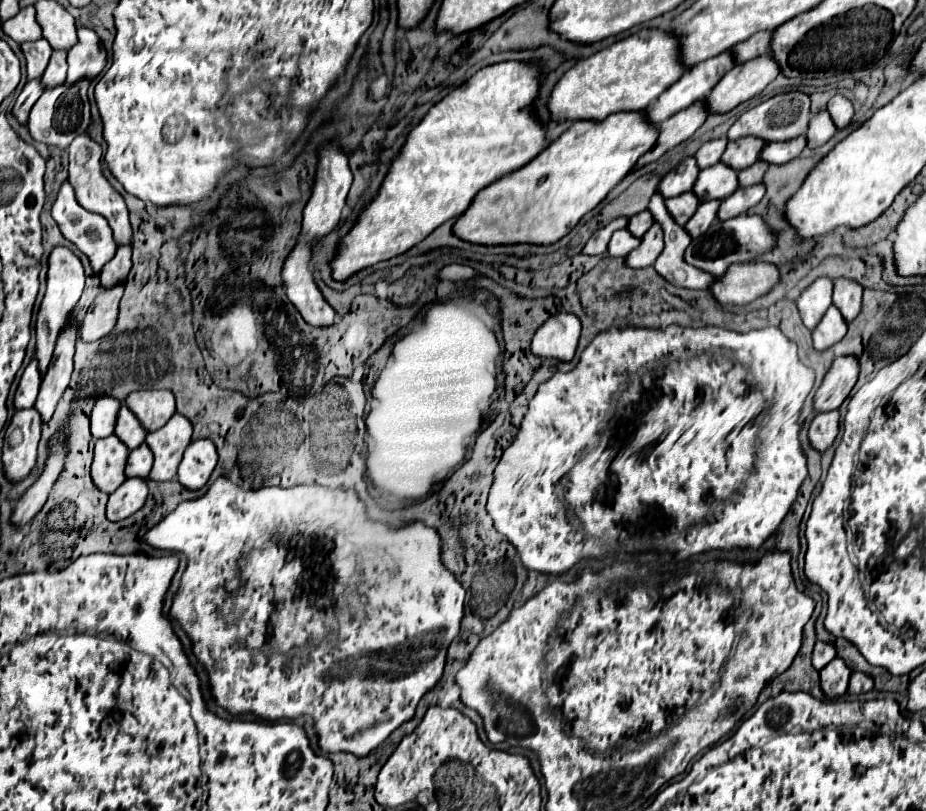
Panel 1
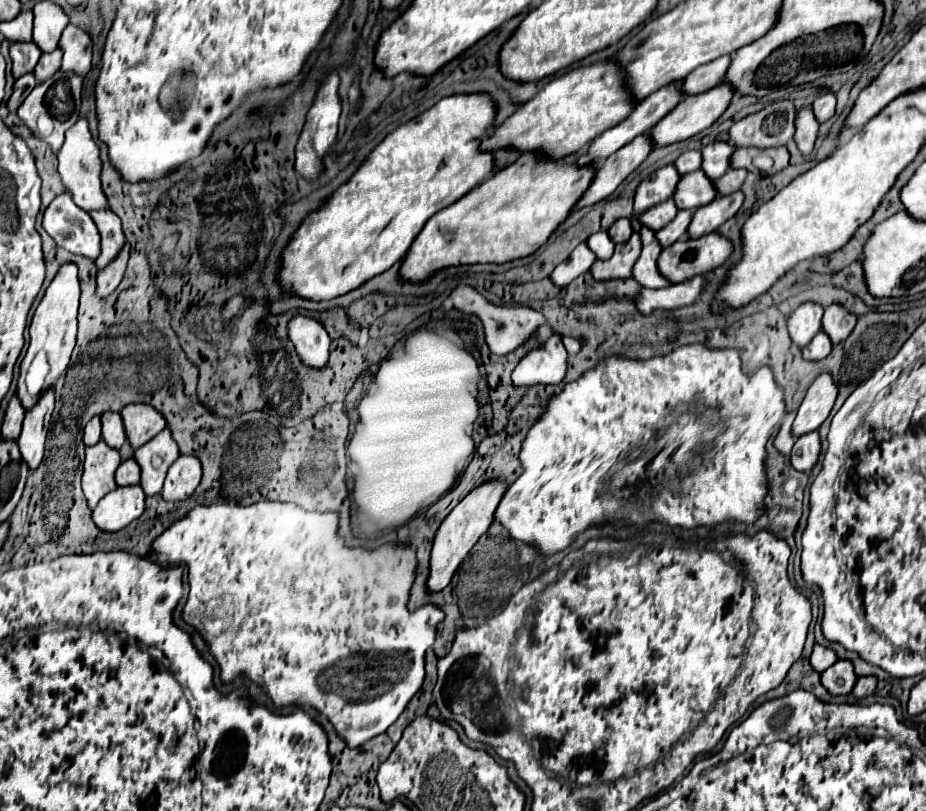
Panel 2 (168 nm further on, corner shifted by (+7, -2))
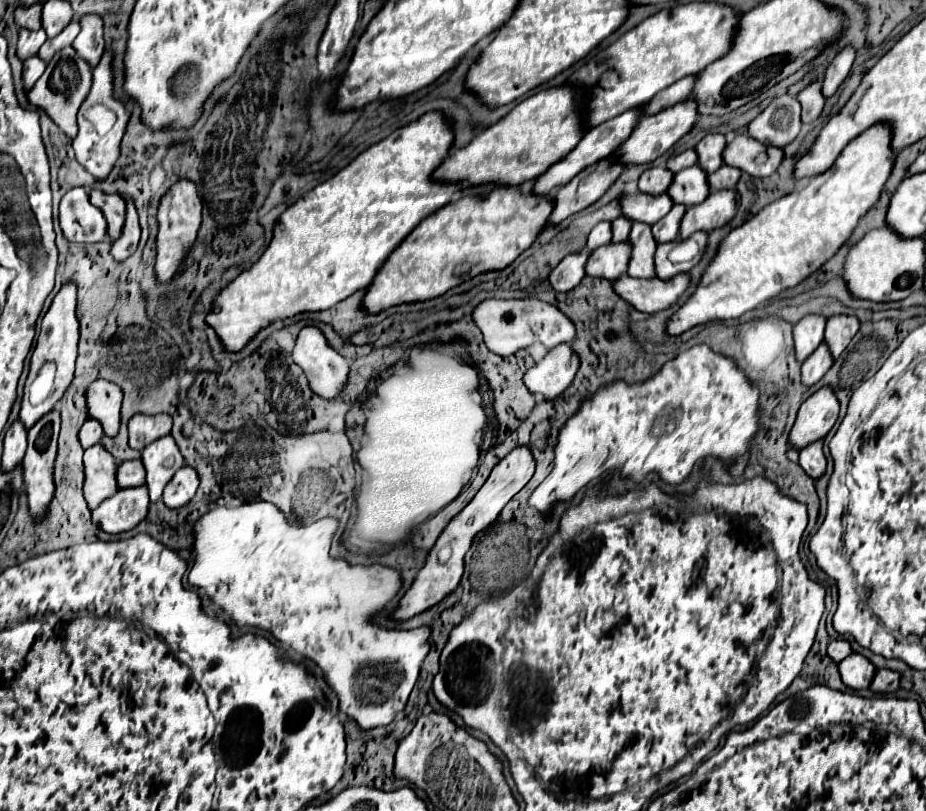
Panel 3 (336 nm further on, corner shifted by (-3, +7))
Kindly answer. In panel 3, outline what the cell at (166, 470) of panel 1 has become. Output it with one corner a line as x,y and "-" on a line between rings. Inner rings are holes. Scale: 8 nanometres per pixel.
170,435
150,443
142,451
142,463
146,467
146,487
150,501
158,501
162,497
162,491
166,483
172,479
172,475
184,465
184,459

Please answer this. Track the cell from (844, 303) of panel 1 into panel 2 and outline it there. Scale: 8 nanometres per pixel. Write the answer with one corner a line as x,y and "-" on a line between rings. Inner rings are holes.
826,306
822,318
822,330
830,336
832,344
840,344
856,326
856,316
850,314
844,306

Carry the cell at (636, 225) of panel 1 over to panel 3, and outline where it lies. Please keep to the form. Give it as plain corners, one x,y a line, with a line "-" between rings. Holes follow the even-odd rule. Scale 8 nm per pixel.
626,217
614,219
614,221
612,221
612,241
614,241
614,243
626,241
628,235
630,235
630,225
632,225
632,221
626,219

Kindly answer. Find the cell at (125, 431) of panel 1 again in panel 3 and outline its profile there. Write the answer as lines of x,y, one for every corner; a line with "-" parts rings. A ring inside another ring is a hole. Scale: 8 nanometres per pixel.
96,379
86,389
86,413
88,419
100,421
104,435
114,437
120,427
122,389
106,379

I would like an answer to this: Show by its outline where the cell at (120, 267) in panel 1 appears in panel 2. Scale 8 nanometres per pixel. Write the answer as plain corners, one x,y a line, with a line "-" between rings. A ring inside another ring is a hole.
112,210
92,212
92,218
102,234
102,254
96,258
96,268
102,270
118,256
118,250
122,250
126,238
120,226
120,218

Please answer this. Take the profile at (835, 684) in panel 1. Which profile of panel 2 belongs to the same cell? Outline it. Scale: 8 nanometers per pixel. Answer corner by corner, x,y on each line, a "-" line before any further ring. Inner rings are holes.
838,660
836,664
832,664
828,670
824,670
820,674
820,680
822,680
822,686
838,696
838,694
848,694
856,682
856,674
854,674
854,668
848,660

